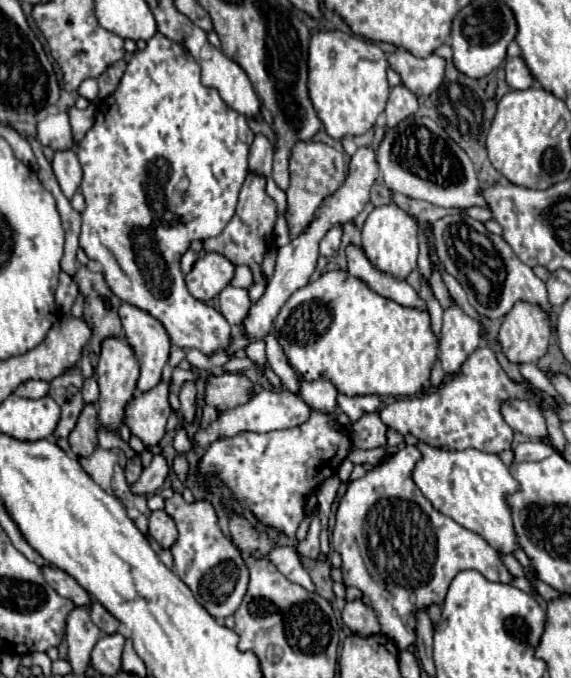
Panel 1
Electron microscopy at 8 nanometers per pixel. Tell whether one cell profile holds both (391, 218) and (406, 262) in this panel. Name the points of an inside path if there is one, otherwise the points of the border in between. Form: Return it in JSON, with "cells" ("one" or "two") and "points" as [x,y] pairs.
{"cells":"one","points":[[393,240],[403,256]]}

